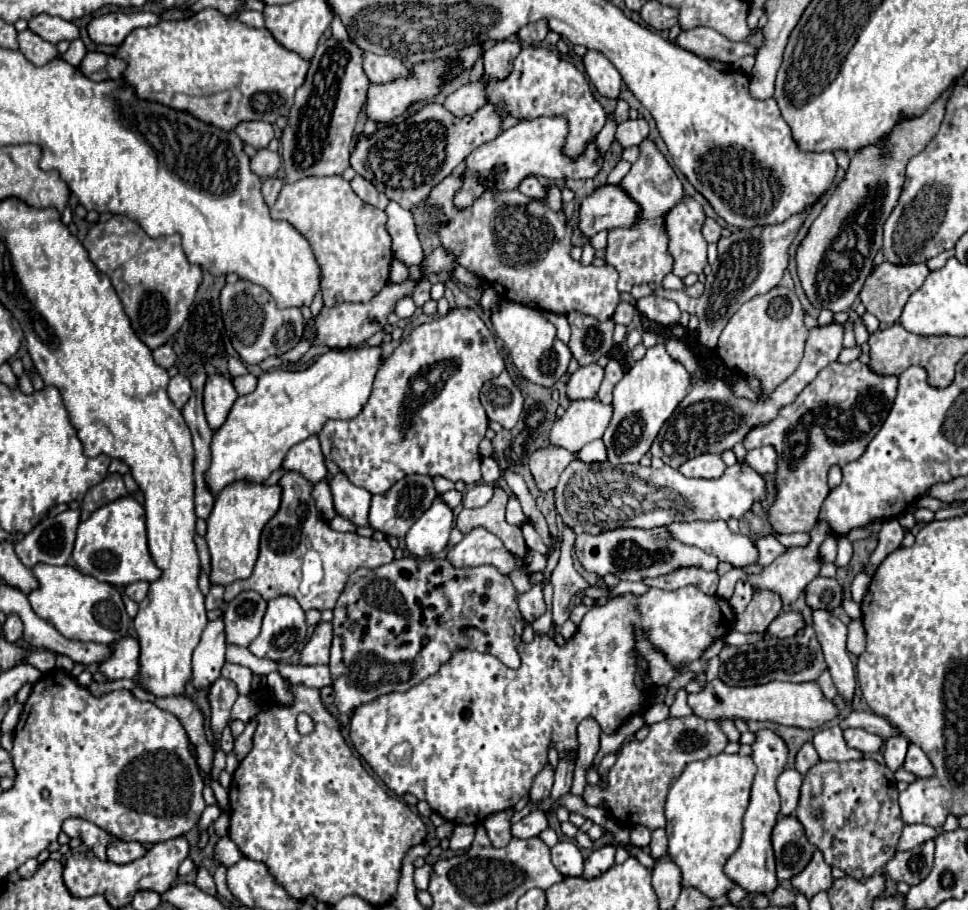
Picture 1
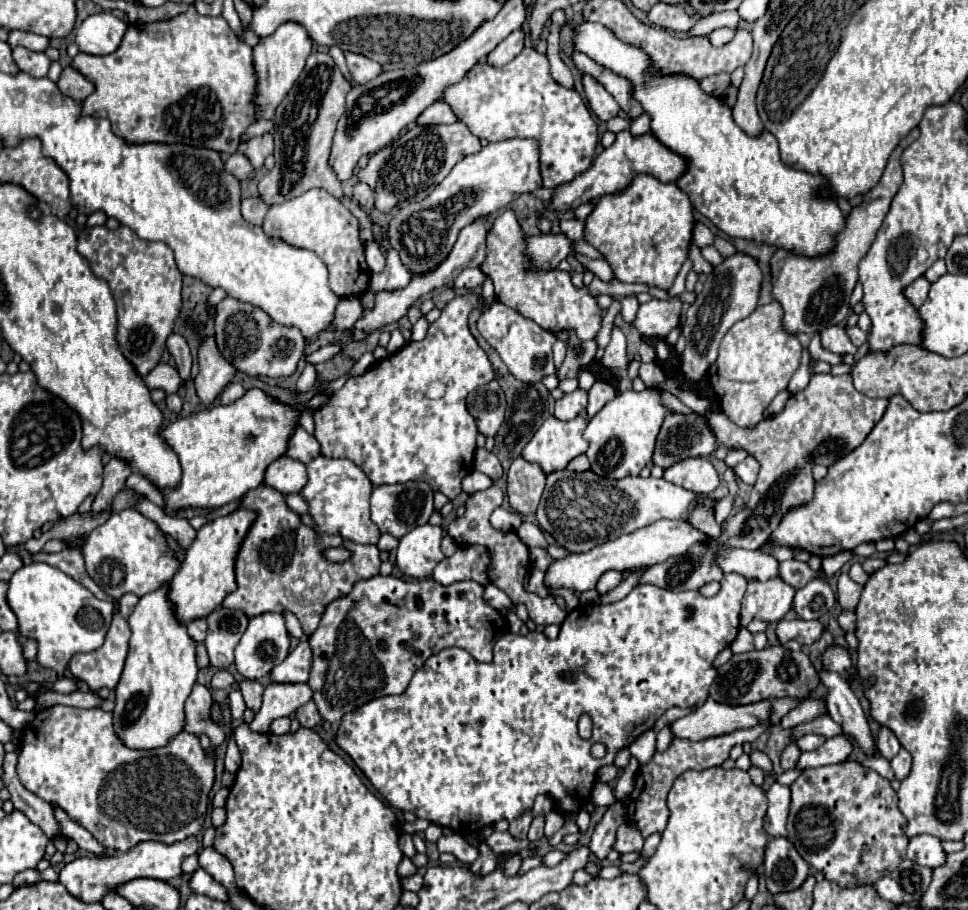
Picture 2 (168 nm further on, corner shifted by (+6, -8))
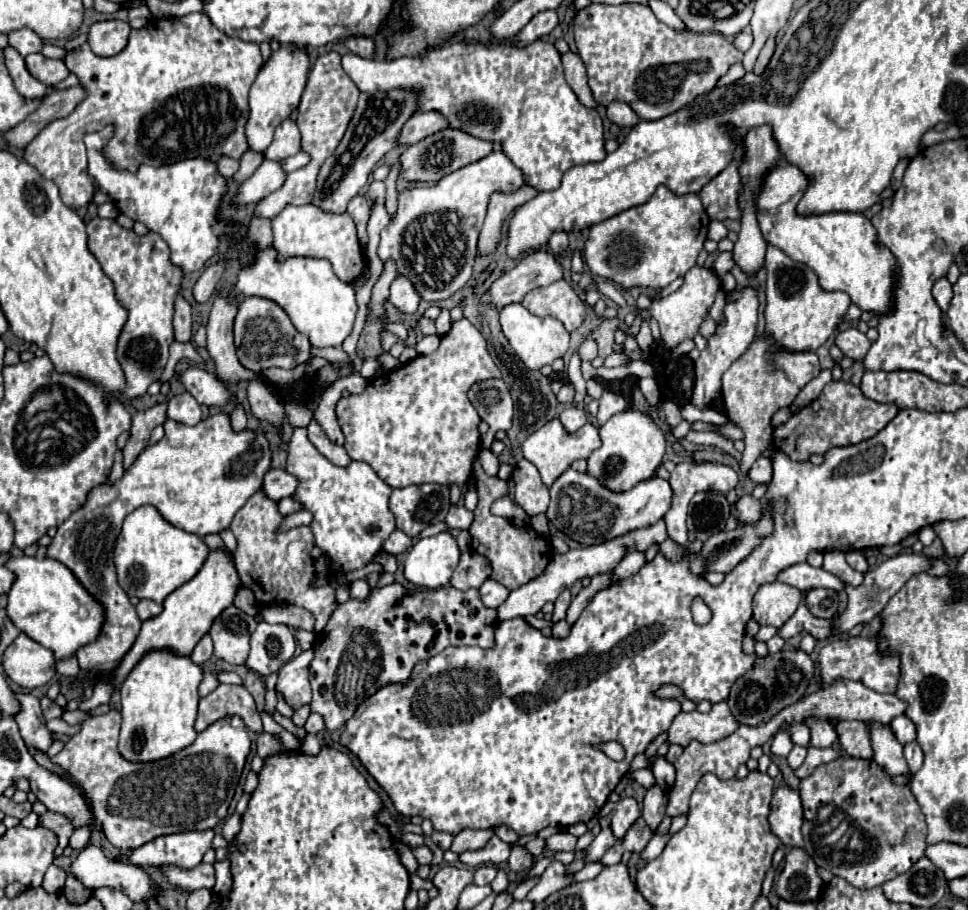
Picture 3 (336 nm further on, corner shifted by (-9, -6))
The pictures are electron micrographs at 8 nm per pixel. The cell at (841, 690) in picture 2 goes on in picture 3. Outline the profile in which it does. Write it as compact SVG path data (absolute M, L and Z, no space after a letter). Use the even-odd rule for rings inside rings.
M866 722L870 738L872 738L872 750L874 750L874 762L878 762L890 776L898 774L910 774L904 754L902 754L902 744L896 742L896 736L892 734L888 724L882 722Z

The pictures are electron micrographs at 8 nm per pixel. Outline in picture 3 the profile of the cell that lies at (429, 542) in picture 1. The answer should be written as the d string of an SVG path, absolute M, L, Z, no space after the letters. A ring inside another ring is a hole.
M440 532L430 538L420 538L404 560L404 576L424 588L440 588L450 582L458 566L460 550L450 532Z

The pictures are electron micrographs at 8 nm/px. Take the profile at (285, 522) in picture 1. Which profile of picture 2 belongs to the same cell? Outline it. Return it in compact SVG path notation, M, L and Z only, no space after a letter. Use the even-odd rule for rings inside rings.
M261 484L255 490L249 490L241 498L237 510L253 510L257 516L239 546L235 558L237 590L223 600L225 608L241 610L249 618L265 612L289 610L299 618L303 634L311 636L319 626L323 610L329 602L347 596L355 582L379 574L381 560L377 546L349 544L337 536L317 536L309 526L301 522L299 514L287 508L285 496L273 488ZM329 546L345 546L353 552L353 558L349 558L345 564L327 562L321 552Z

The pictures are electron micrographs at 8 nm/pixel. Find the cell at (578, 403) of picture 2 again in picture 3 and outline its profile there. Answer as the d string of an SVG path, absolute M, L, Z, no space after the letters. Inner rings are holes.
M568 406L564 408L564 412L560 414L560 422L564 424L564 428L568 432L576 432L578 428L582 428L586 422L588 422L588 414L582 406Z

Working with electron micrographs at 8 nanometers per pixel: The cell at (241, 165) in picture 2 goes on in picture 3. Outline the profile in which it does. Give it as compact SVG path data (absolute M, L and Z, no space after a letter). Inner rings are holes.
M222 156L218 160L218 172L224 176L224 178L232 178L240 168L240 160L234 160L234 158L228 158L228 156Z

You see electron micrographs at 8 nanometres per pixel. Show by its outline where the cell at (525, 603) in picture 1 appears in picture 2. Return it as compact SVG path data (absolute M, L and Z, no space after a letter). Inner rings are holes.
M487 584L487 586L483 586L483 600L489 604L489 606L493 606L493 608L497 608L497 610L501 610L501 608L513 608L513 604L511 604L511 600L509 600L509 596L505 596L505 592L501 592L497 586L493 586L493 584Z

